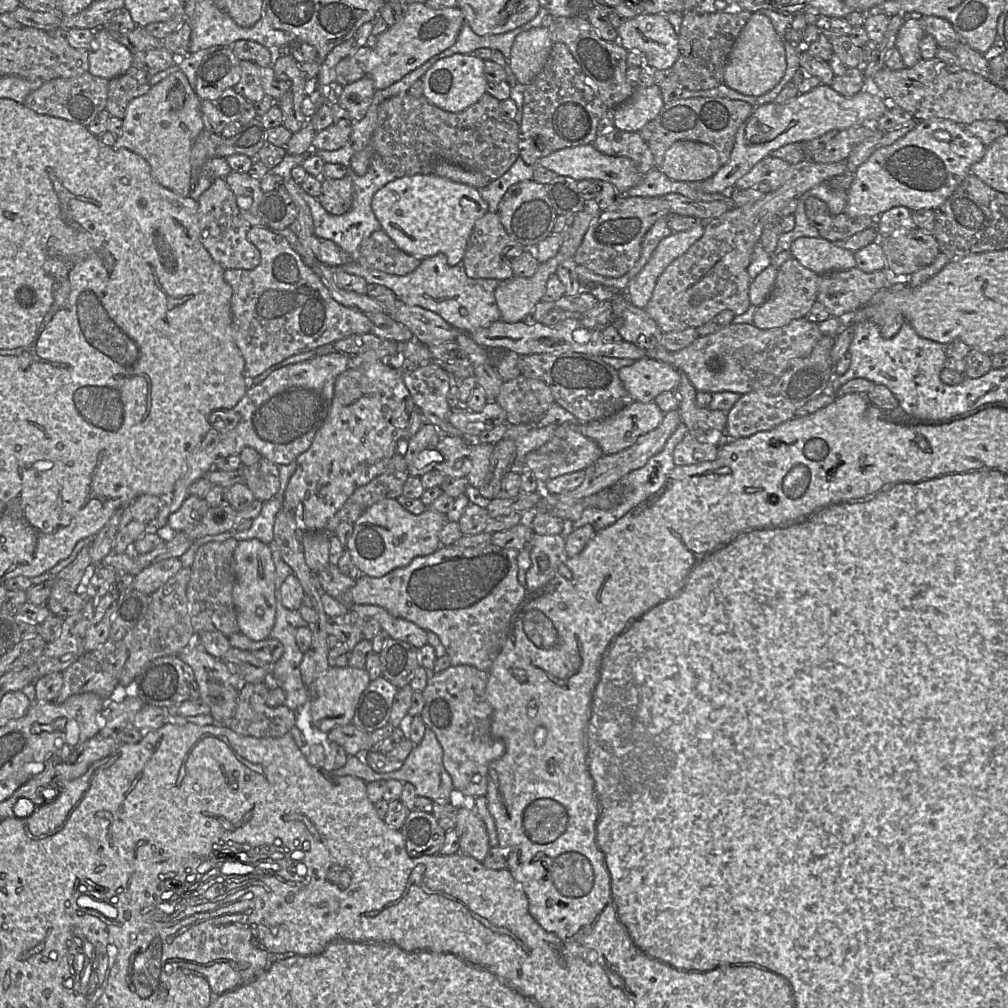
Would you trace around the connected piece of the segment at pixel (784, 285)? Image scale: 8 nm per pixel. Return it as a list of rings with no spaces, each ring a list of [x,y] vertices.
[[[790,258],[779,268],[774,287],[766,301],[756,308],[753,324],[759,329],[776,329],[804,318],[817,301],[819,276]]]

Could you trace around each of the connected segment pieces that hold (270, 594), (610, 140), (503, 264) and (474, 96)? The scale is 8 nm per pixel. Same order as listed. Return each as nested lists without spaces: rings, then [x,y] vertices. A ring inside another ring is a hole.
[[[258,539],[240,541],[233,554],[233,601],[239,632],[252,641],[267,639],[276,620],[275,565],[270,547]]]
[[[614,127],[605,134],[597,135],[592,144],[603,154],[628,157],[641,175],[655,168],[654,157],[648,143],[638,132],[622,131]]]
[[[486,212],[478,219],[472,229],[467,247],[462,259],[466,275],[472,279],[484,278],[504,281],[513,276],[512,263],[526,249],[514,241],[503,227],[499,214]]]
[[[454,54],[435,62],[421,77],[423,96],[433,105],[448,112],[462,112],[476,103],[488,81],[484,75],[484,60],[472,54]]]

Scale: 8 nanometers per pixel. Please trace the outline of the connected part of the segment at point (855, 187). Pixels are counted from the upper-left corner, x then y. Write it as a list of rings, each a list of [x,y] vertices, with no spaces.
[[[941,118],[917,121],[915,127],[906,135],[889,146],[877,149],[857,168],[847,190],[844,214],[851,218],[861,216],[878,218],[882,213],[895,207],[906,207],[910,211],[935,210],[970,174],[971,166],[982,159],[986,148],[979,138],[966,130],[964,125],[954,121]]]

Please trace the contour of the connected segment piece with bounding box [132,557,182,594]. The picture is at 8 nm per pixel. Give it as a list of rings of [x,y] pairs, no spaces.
[[[171,557],[157,562],[134,576],[132,588],[151,594],[182,568],[180,558]]]

